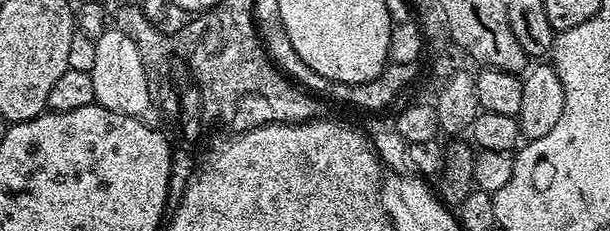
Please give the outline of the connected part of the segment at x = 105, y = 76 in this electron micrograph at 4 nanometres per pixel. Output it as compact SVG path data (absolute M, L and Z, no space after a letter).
M108 27L101 36L95 38L95 46L97 47L97 55L90 72L93 79L95 104L130 117L140 111L150 114L153 102L149 95L145 69L142 66L144 54L140 53L135 37L130 32L122 33L115 27Z

